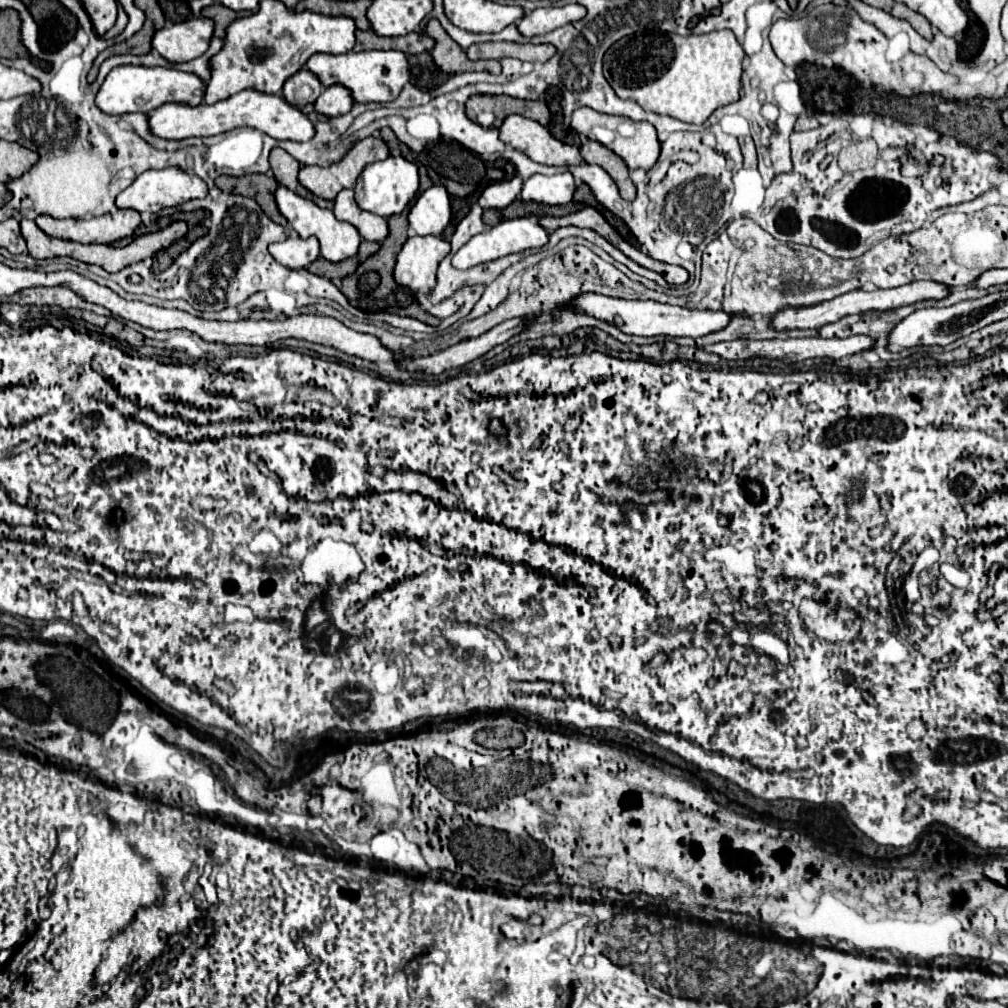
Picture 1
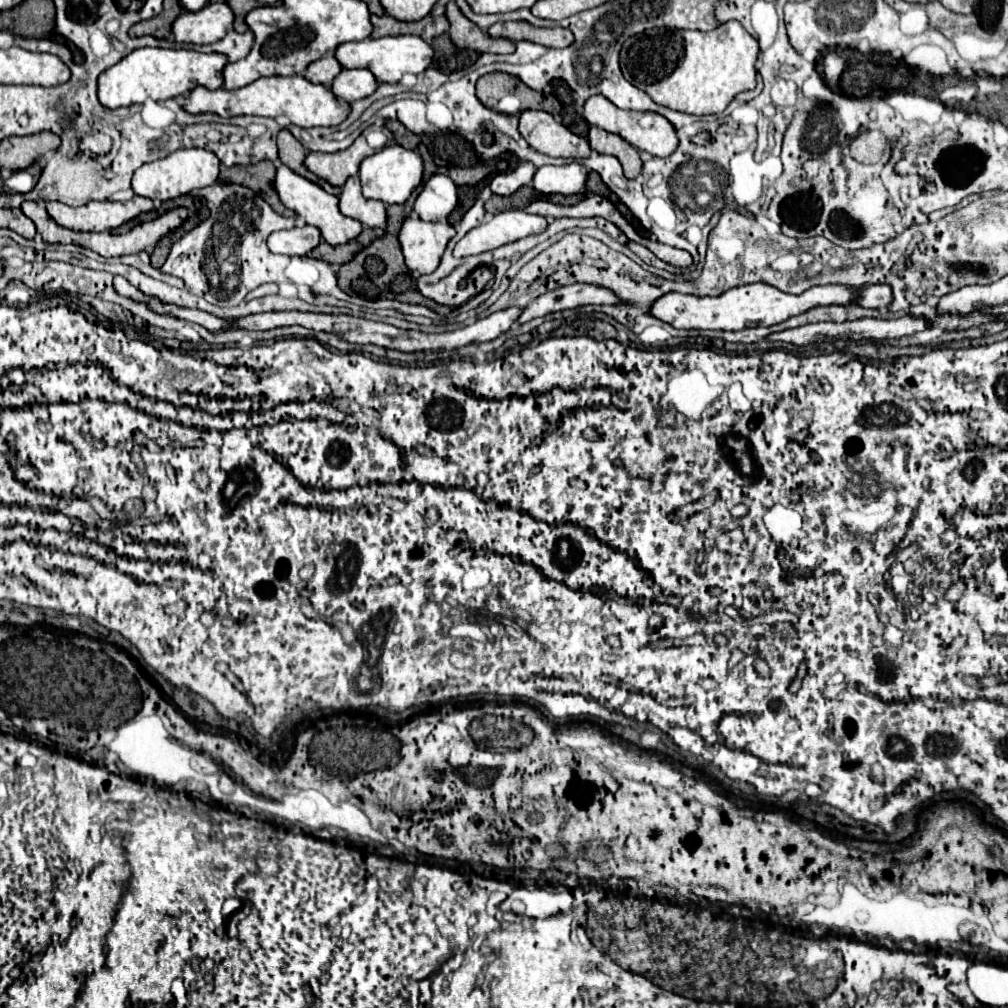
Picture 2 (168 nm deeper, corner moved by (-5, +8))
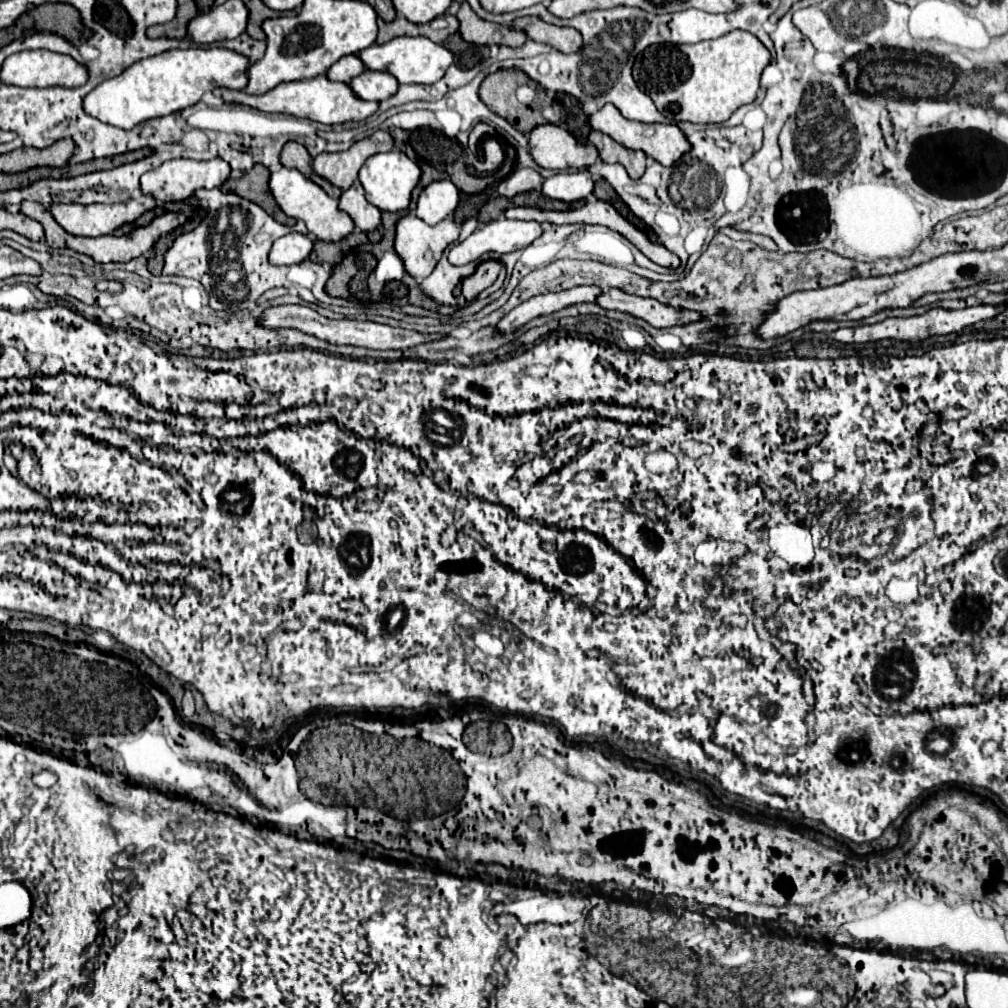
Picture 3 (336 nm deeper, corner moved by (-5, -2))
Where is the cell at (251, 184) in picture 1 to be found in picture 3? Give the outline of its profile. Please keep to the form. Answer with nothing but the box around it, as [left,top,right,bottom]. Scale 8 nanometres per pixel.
[232,174,296,226]

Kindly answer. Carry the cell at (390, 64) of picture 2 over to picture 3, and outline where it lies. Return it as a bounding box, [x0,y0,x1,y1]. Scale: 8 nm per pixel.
[358,38,454,84]

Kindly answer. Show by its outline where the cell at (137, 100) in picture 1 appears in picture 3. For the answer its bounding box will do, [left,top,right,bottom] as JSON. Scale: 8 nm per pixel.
[84,48,248,130]

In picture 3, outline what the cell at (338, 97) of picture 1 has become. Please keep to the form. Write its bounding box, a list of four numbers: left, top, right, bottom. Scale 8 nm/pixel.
[348,70,398,102]

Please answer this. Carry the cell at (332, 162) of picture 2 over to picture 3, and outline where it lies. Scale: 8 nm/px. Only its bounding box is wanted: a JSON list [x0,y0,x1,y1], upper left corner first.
[312,138,380,190]

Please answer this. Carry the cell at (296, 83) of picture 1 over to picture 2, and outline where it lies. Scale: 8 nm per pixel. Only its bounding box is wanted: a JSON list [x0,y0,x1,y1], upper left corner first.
[306,52,342,84]

